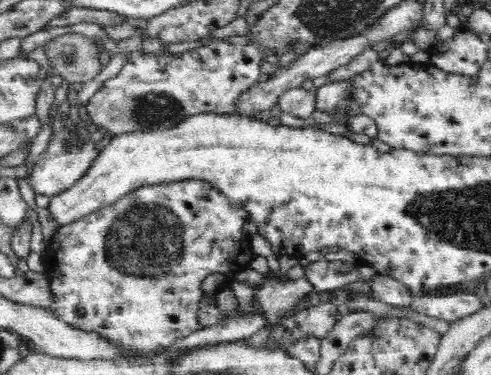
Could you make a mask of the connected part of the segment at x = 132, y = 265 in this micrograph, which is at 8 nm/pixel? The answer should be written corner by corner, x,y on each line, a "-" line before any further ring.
180,179
172,182
163,182
148,186
141,186
128,194
125,194
120,200
112,203
112,206
96,210
95,213
88,214
87,217
80,218
79,221
72,222
68,226
57,228
51,242
44,251
44,275
49,279
49,293
51,294
51,309
56,319
68,324
71,328
84,333
94,333
100,335
102,341
109,346
120,350
122,359
130,357
152,357
158,355
165,348
174,344
174,342
190,336
193,331
199,329
200,323
197,316
202,292
202,282
208,274
228,272
237,275
250,267
252,258
256,256
252,252
251,236
246,232
246,224
250,221
250,211
238,201
232,200
223,191
218,190
216,185
204,179

